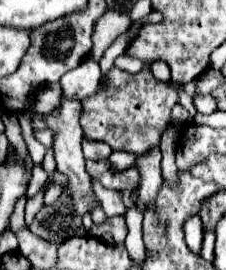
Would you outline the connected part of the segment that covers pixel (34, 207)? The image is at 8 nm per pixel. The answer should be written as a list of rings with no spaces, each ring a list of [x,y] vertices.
[[[52,175],[48,177],[48,181],[46,182],[44,189],[40,193],[26,200],[25,223],[28,227],[31,225],[32,221],[35,218],[35,215],[39,212],[41,206],[44,205],[44,191],[46,190],[46,187],[50,185],[50,183],[52,184]]]

